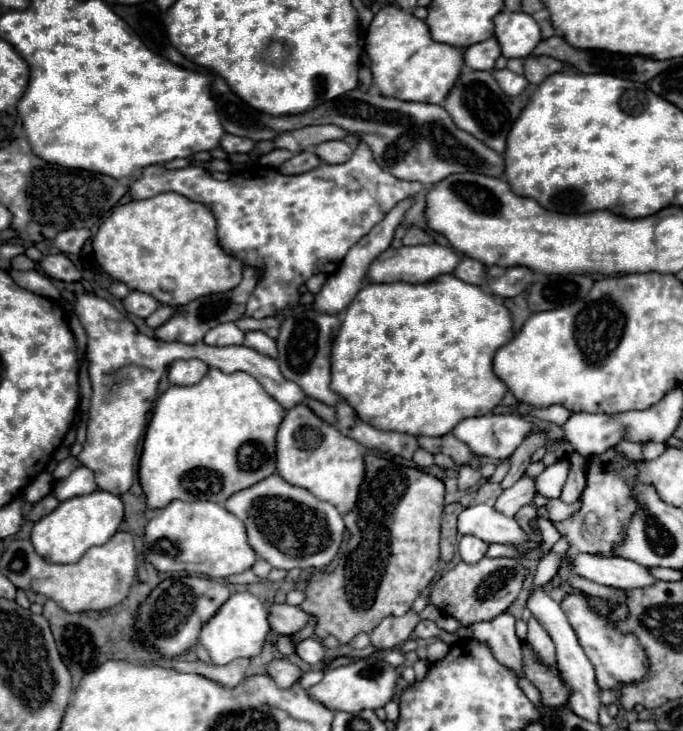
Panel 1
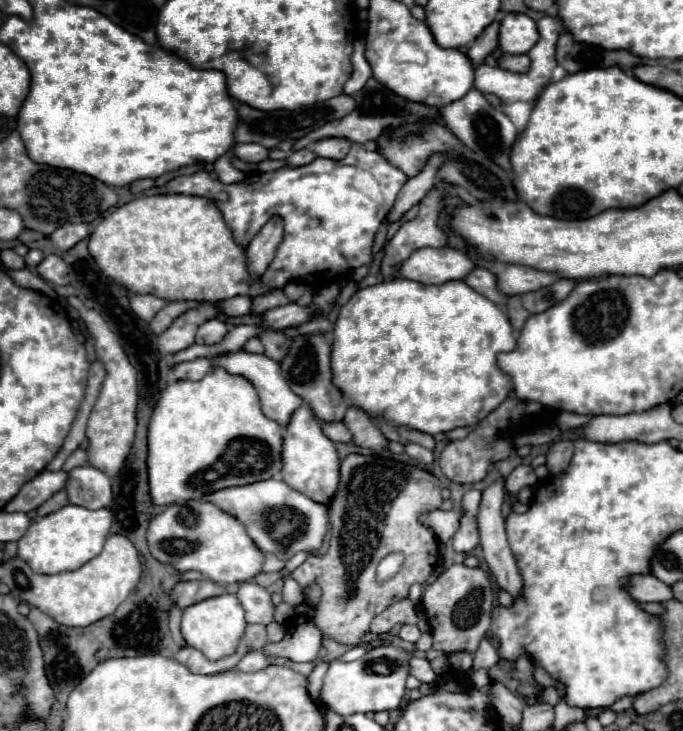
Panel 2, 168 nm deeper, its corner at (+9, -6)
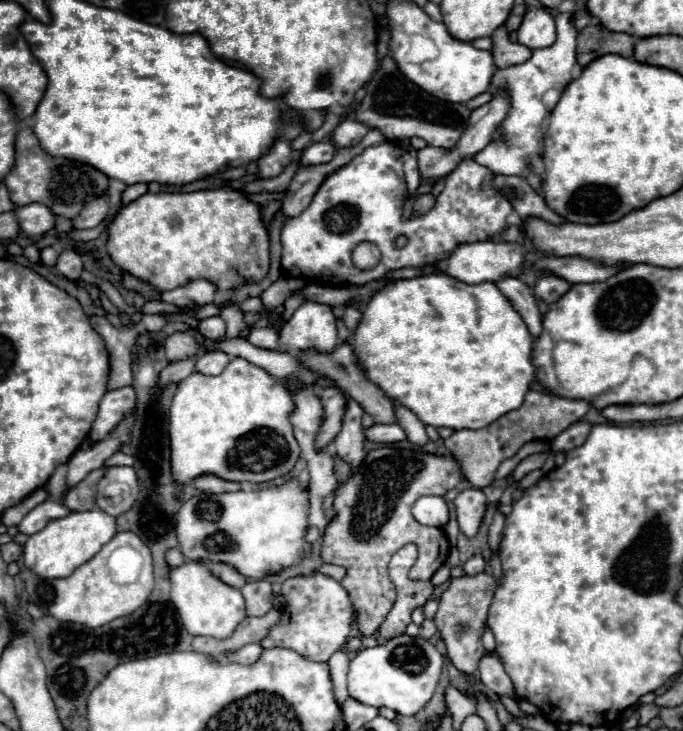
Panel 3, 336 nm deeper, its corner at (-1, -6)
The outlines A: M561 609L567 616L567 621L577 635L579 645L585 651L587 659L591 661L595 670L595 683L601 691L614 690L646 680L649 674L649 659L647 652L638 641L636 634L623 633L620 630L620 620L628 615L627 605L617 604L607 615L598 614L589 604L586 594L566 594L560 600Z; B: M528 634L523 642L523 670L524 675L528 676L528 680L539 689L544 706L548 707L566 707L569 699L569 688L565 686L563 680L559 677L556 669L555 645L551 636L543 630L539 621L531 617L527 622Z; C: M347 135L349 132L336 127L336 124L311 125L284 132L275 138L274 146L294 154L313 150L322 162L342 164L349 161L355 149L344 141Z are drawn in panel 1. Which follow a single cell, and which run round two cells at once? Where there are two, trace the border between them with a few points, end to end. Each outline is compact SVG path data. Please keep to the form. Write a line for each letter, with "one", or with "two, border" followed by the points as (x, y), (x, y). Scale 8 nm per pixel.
A: one
B: two, border (523, 643), (540, 661), (549, 667), (555, 667)
C: two, border (343, 140), (331, 139), (323, 141), (313, 150)

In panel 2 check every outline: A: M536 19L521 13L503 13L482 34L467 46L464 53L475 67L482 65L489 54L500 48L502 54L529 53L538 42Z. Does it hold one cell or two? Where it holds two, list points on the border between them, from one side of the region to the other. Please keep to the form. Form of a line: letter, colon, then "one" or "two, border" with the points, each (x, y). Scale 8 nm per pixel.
A: two, border (500, 18), (498, 33), (497, 47)

